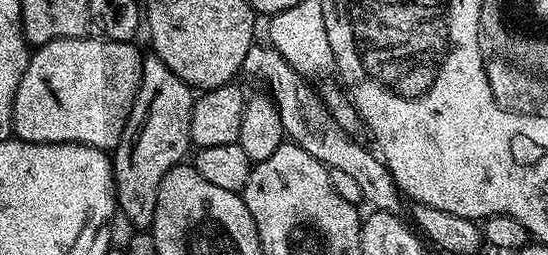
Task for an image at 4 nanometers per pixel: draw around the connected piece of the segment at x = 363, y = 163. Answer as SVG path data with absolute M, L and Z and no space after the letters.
M257 42L247 50L247 58L243 62L241 72L249 75L257 84L262 84L267 95L277 104L279 116L282 119L284 135L292 143L297 144L307 154L311 154L326 168L343 170L355 177L359 182L359 190L363 190L363 201L370 209L379 212L400 213L402 193L397 187L395 178L389 169L372 151L368 152L361 144L356 144L354 137L333 120L332 114L326 108L324 99L316 96L312 88L307 85L306 77L297 73L268 43Z

